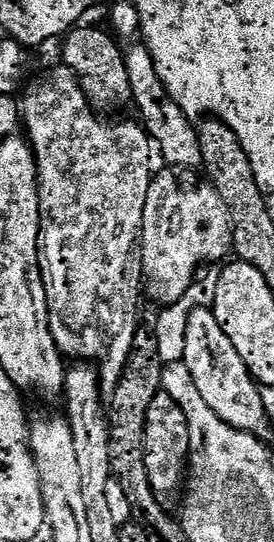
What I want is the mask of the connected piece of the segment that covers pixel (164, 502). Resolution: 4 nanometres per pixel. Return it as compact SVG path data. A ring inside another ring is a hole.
M159 391L158 396L148 405L146 418L146 468L148 481L152 481L152 489L156 493L156 501L165 511L174 513L179 510L180 496L184 491L184 480L188 475L190 457L190 434L188 421L184 417L184 409L168 397L166 391Z

